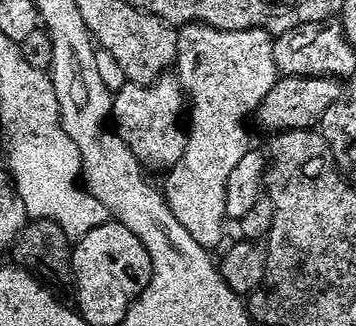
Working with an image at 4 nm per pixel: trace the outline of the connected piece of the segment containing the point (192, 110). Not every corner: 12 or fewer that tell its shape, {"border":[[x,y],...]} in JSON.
{"border":[[177,30],[183,156],[163,193],[191,240],[227,225],[245,117],[279,77],[274,35]]}

